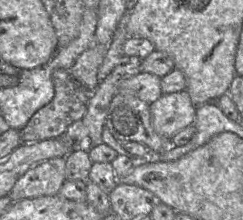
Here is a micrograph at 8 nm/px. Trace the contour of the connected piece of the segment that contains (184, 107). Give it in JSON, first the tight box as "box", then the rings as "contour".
{"box":[150,89,196,140],"contour":[[[185,89],[162,94],[150,104],[150,113],[154,130],[165,140],[171,140],[178,131],[194,124],[196,107]]]}

